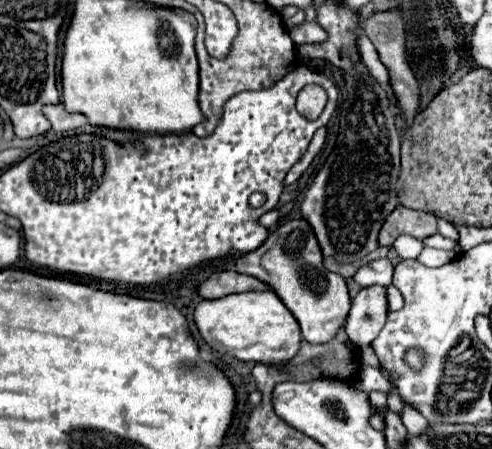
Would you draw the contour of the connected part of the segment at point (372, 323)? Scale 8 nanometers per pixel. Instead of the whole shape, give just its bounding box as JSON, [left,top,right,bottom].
[346,286,388,346]

